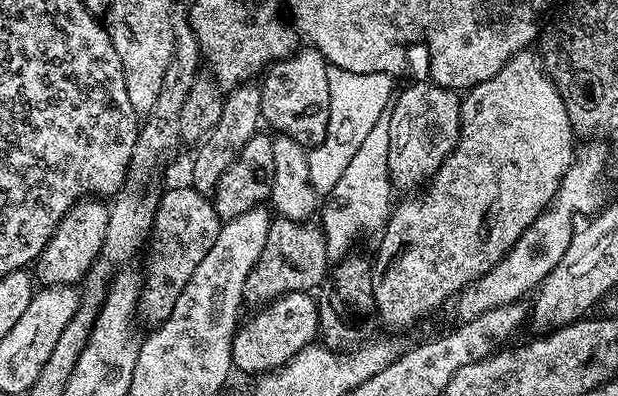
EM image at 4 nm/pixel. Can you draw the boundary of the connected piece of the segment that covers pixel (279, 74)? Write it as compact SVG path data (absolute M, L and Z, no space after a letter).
M301 47L290 57L276 61L265 70L259 85L261 115L264 124L266 126L269 124L268 128L274 134L295 139L295 143L306 147L323 143L327 135L327 119L331 103L331 95L327 87L329 67L329 62L317 49Z

